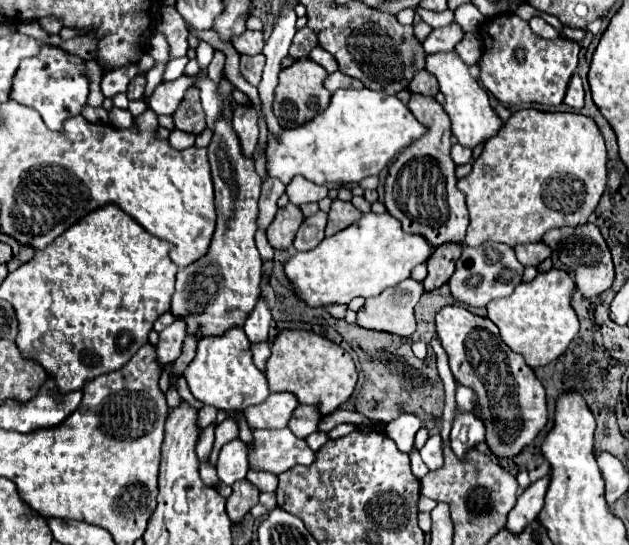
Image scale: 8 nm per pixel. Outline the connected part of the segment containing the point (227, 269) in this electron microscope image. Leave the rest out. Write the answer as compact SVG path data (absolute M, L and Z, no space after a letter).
M222 74L216 86L222 98L222 116L214 124L214 136L208 144L208 158L212 168L212 180L216 190L216 214L218 224L206 258L186 266L176 276L176 292L172 296L170 312L182 316L188 322L188 332L194 334L200 328L202 336L222 334L232 326L242 326L246 314L256 306L262 280L262 258L254 246L256 216L258 216L258 196L260 196L260 176L254 170L254 160L242 154L238 134L232 128L232 92L234 84Z

